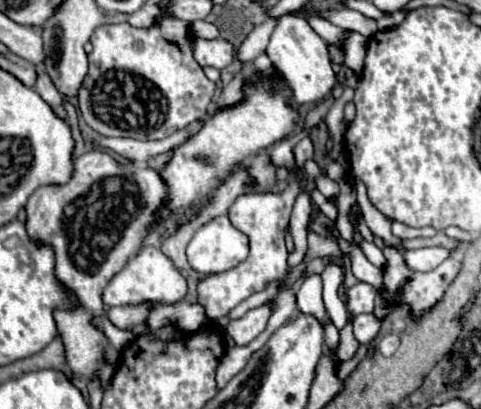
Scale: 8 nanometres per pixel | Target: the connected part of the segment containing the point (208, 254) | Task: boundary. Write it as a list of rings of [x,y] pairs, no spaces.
[[[217,216],[207,222],[187,246],[189,264],[199,274],[229,270],[243,262],[247,254],[247,236],[231,224],[229,216]]]

